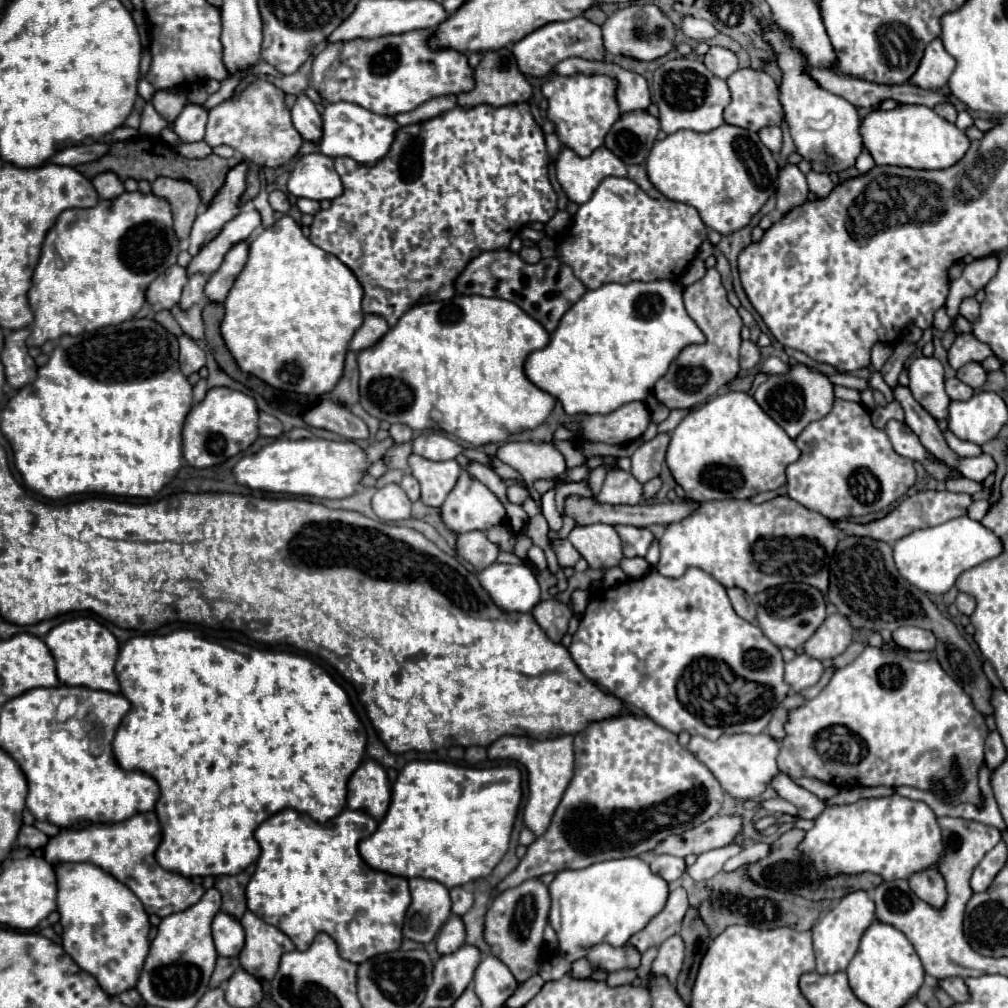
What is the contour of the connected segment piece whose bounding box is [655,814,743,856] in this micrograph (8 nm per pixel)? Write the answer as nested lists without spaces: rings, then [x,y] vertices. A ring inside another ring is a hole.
[[[737,814],[729,816],[715,816],[703,826],[689,830],[683,836],[671,836],[663,840],[655,854],[673,854],[673,856],[687,856],[687,854],[703,854],[707,850],[723,848],[733,844],[733,840],[743,830],[743,818]]]

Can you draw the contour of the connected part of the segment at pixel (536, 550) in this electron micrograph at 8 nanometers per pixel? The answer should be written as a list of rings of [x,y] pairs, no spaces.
[[[531,546],[527,556],[539,566],[539,570],[547,570],[547,562],[545,562],[545,552],[539,546]]]

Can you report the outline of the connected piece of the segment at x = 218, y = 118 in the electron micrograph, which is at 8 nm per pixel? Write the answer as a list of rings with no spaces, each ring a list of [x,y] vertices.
[[[255,78],[241,92],[209,110],[205,142],[211,148],[227,144],[237,148],[237,152],[241,152],[249,162],[279,168],[299,152],[303,138],[295,130],[291,114],[285,108],[285,94],[265,78]]]

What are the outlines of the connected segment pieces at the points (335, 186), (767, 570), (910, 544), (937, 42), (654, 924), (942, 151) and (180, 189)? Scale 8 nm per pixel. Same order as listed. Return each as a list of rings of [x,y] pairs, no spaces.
[[[323,154],[301,156],[289,176],[287,188],[293,196],[309,200],[333,200],[343,194],[333,160]]]
[[[775,496],[763,504],[753,504],[749,500],[697,502],[695,510],[687,518],[665,528],[659,540],[661,560],[657,564],[657,570],[667,578],[681,578],[687,568],[695,566],[711,574],[725,588],[737,586],[745,590],[749,596],[755,596],[759,590],[767,590],[783,582],[807,582],[809,586],[815,586],[825,594],[829,586],[831,554],[835,552],[835,546],[841,540],[841,536],[843,532],[835,526],[833,520],[801,506],[797,500],[789,496]]]
[[[961,516],[933,528],[913,530],[911,534],[897,540],[893,546],[893,558],[899,574],[927,594],[949,592],[949,588],[955,584],[961,572],[985,560],[997,558],[1001,552],[1003,552],[1001,538],[997,538],[989,528],[985,528],[977,520],[971,520],[969,516]]]
[[[935,38],[927,48],[925,56],[911,78],[911,84],[923,86],[925,90],[939,90],[947,84],[951,72],[955,68],[955,58],[945,52],[941,38]]]
[[[675,888],[669,894],[669,900],[667,900],[665,908],[647,924],[647,928],[637,932],[629,940],[629,944],[637,946],[641,952],[645,952],[651,946],[663,944],[669,936],[675,936],[681,930],[681,920],[685,916],[687,908],[689,908],[687,890],[685,888]]]
[[[899,106],[895,110],[875,110],[861,124],[865,148],[877,164],[943,170],[957,164],[971,146],[971,140],[955,124],[937,116],[927,106]]]
[[[157,178],[151,186],[155,196],[165,198],[169,202],[175,234],[179,240],[185,240],[191,232],[193,220],[197,218],[201,206],[199,192],[189,182],[173,180],[173,178]]]

